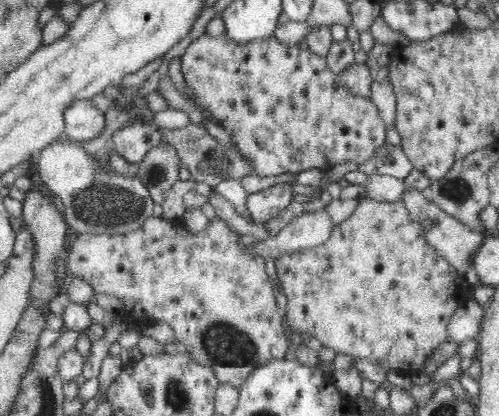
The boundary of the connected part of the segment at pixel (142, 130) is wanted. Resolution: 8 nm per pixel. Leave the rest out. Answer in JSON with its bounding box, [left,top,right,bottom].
[110,120,162,162]

